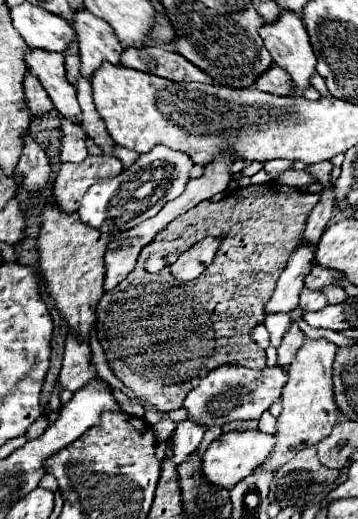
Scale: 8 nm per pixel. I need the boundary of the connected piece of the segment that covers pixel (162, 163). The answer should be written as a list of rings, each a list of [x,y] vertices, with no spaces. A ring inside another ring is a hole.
[[[163,144],[155,146],[153,150],[149,150],[147,154],[141,154],[139,160],[125,168],[119,176],[115,178],[107,178],[103,182],[97,182],[95,186],[91,186],[87,190],[87,194],[81,200],[79,206],[79,218],[81,222],[101,230],[103,234],[115,234],[113,230],[129,230],[137,224],[141,224],[143,220],[155,216],[167,200],[175,200],[175,196],[179,196],[185,190],[185,184],[189,182],[189,172],[193,168],[191,156],[171,150]],[[167,194],[167,200],[145,200],[147,196],[157,198]]]

